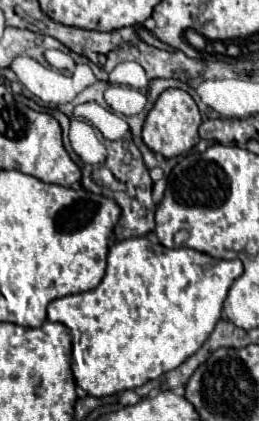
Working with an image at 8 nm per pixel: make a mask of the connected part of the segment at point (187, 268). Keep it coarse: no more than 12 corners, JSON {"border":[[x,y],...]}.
{"border":[[112,244],[56,298],[76,384],[100,398],[178,368],[240,260]]}

